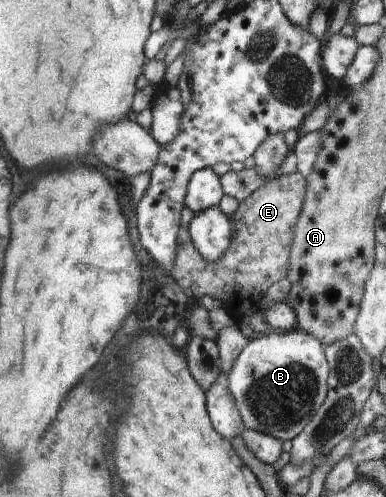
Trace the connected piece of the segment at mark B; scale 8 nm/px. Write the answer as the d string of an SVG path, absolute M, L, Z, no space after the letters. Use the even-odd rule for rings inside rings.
M299 328L282 331L280 334L266 334L248 341L238 357L233 360L230 374L227 375L231 394L238 404L245 428L267 433L278 440L292 440L306 428L327 395L330 368L323 348L317 337Z

